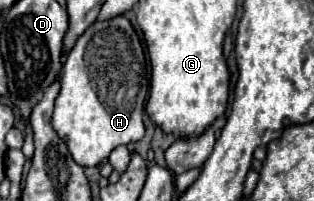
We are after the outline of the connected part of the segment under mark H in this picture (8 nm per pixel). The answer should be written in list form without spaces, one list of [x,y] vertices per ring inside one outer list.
[[[126,16],[96,20],[74,44],[62,68],[62,90],[56,98],[52,126],[80,166],[98,166],[118,144],[144,136],[144,102],[148,96],[146,56]]]

